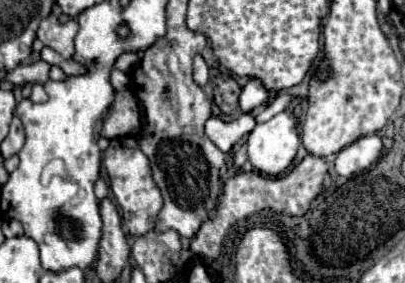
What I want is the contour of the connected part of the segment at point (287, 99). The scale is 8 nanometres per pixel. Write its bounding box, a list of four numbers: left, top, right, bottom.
[255,92,291,124]

